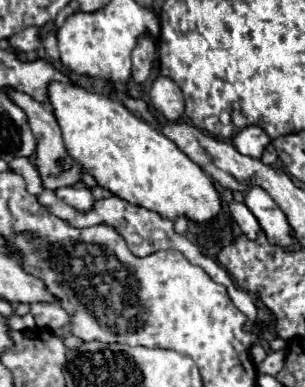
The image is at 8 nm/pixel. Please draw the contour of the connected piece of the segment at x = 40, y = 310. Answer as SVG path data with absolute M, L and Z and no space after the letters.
M30 303L30 315L36 319L36 325L40 329L48 329L48 331L56 331L70 323L70 315L58 303L56 305Z

